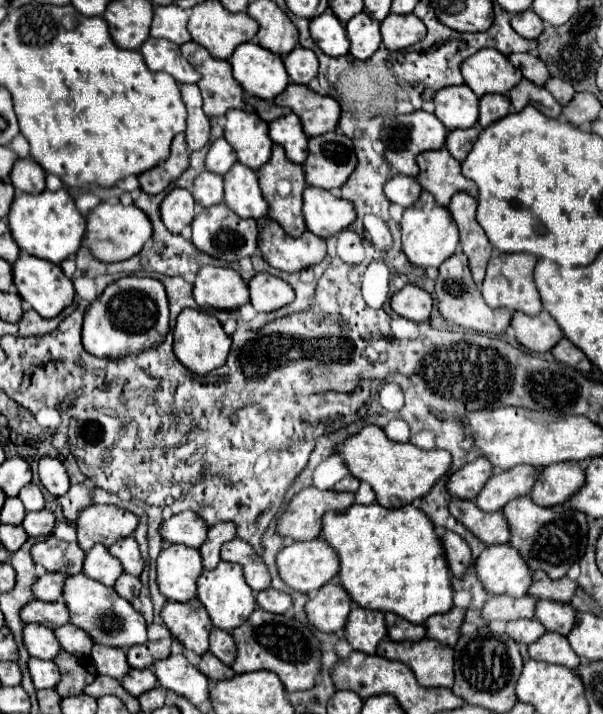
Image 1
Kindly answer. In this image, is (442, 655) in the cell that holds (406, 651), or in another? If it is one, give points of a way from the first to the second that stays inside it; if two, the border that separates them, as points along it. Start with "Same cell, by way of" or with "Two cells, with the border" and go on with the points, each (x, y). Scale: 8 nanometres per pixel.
Same cell, by way of (425, 648)

